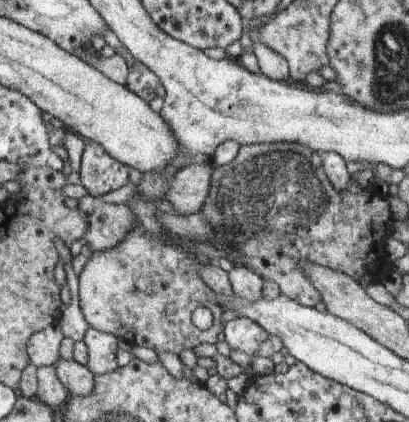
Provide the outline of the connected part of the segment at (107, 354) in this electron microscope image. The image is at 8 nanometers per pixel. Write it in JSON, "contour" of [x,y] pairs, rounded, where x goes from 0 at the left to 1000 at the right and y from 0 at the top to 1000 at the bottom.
{"contour":[[[218,775],[205,794],[205,808],[215,825],[213,867],[225,874],[232,891],[276,882],[289,870],[281,839],[291,810],[276,789]]]}

